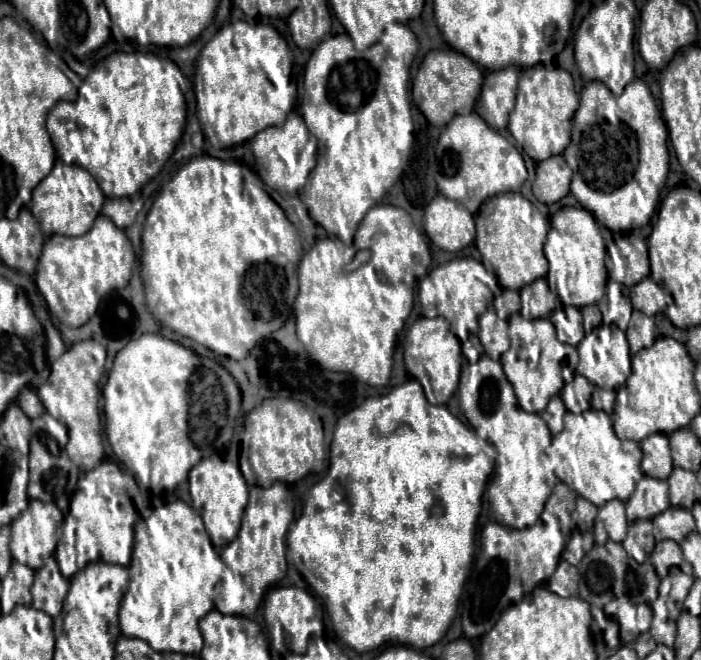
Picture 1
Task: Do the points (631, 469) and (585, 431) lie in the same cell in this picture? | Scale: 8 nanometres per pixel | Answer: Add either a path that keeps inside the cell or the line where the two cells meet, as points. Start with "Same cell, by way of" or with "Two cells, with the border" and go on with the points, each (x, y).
Same cell, by way of (631, 470), (610, 474)

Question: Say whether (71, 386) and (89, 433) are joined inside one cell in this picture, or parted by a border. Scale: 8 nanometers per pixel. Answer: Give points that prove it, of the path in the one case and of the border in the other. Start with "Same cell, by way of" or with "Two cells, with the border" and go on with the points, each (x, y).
Same cell, by way of (81, 410)

